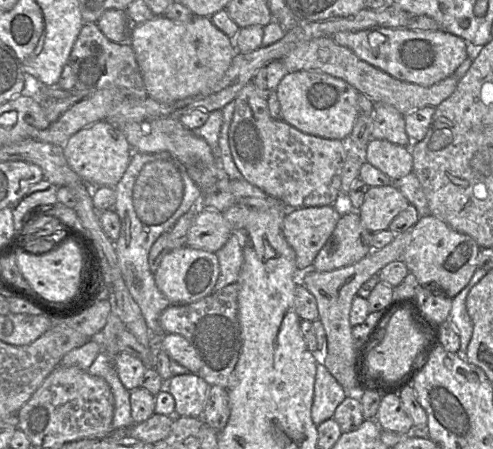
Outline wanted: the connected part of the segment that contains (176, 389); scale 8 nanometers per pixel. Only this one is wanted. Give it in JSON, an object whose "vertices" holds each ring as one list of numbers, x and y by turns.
{"vertices":[[198,374,173,375,165,387,175,401,175,416,200,417,210,385]]}

